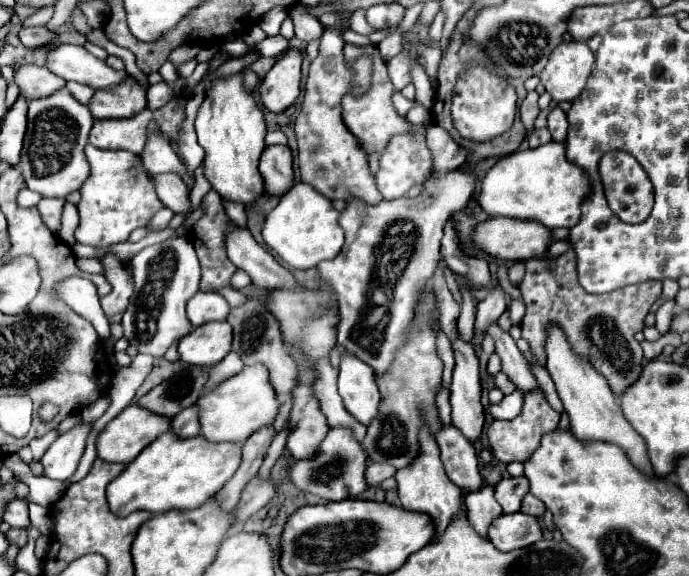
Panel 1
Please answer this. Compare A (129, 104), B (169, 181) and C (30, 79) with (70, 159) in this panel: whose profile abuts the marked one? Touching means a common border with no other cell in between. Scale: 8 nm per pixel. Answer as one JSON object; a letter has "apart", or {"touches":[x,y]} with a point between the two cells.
{"A":{"touches":[90,111]},"B":"apart","C":{"touches":[46,96]}}

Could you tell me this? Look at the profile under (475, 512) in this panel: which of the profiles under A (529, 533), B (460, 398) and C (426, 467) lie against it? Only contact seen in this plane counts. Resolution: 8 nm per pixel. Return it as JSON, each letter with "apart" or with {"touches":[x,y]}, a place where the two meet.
{"A":{"touches":[491,524]},"B":"apart","C":{"touches":[462,502]}}

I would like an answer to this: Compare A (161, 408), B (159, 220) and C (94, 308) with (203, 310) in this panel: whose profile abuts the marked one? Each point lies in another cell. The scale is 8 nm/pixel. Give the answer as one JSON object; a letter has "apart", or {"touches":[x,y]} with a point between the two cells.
{"A":"apart","B":"apart","C":"apart"}

